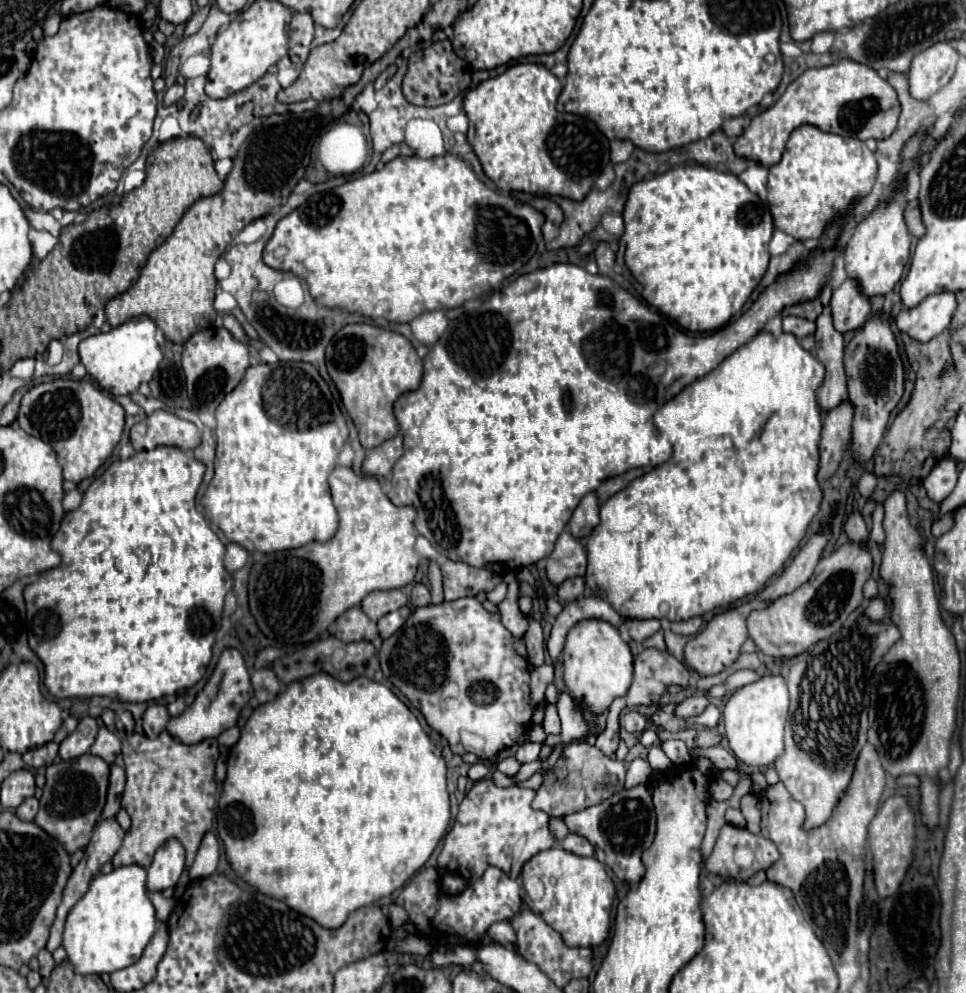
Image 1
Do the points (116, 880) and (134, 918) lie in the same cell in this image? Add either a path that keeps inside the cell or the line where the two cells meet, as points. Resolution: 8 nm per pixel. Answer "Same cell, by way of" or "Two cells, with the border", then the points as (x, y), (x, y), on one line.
Same cell, by way of (106, 895), (117, 913)

